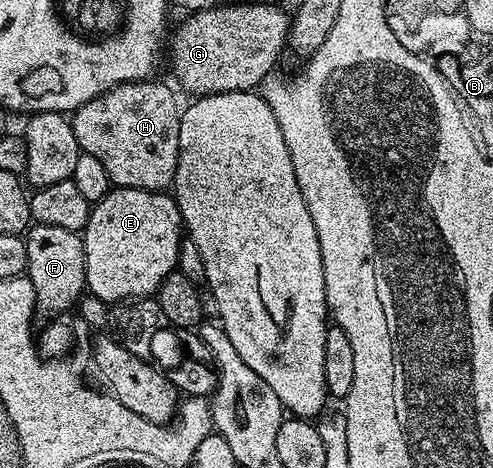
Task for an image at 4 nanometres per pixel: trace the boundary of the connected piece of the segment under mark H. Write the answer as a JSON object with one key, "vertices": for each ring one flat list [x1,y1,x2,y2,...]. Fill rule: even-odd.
{"vertices":[[158,80,129,81,127,85,120,85,109,93,101,93,87,105,81,105,74,110,72,114,73,127,78,134,81,152,96,155,96,159,100,159,104,171,108,171,111,186,155,191,166,191,173,186,180,143,180,104,178,105,177,99,174,98,173,91],[114,101,118,104,118,113,114,113]]}

